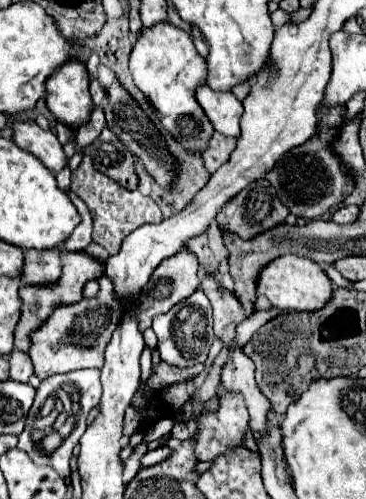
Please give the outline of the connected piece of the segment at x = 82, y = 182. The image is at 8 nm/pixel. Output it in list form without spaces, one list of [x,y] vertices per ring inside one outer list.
[[[83,155],[81,165],[71,173],[71,191],[87,203],[93,217],[93,241],[105,247],[109,255],[115,255],[119,251],[123,239],[131,231],[147,223],[159,223],[163,219],[159,207],[149,199],[145,203],[145,197],[139,191],[127,191],[119,187],[119,183],[115,183],[109,175],[95,171],[89,155]]]

